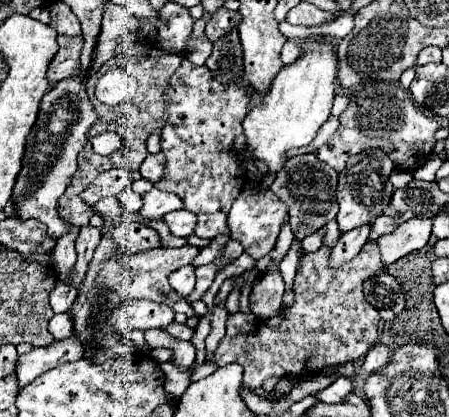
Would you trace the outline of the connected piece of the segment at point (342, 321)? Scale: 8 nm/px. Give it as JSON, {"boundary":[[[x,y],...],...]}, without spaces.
{"boundary":[[[376,241],[364,243],[360,253],[352,261],[346,261],[344,265],[340,265],[336,269],[330,267],[330,247],[322,245],[314,253],[304,253],[300,257],[300,265],[296,269],[296,277],[292,283],[294,305],[282,307],[276,317],[262,321],[256,327],[256,331],[252,331],[252,333],[224,337],[216,349],[216,355],[214,355],[216,365],[240,361],[240,365],[244,367],[244,387],[248,387],[250,391],[256,391],[258,387],[262,387],[264,379],[268,379],[268,377],[296,381],[300,377],[316,373],[318,369],[322,369],[326,365],[342,365],[348,359],[360,359],[376,343],[378,323],[380,323],[378,311],[372,305],[368,305],[362,295],[362,281],[370,275],[380,273],[382,269],[384,269],[384,265],[382,265],[380,249],[378,249]]]}

